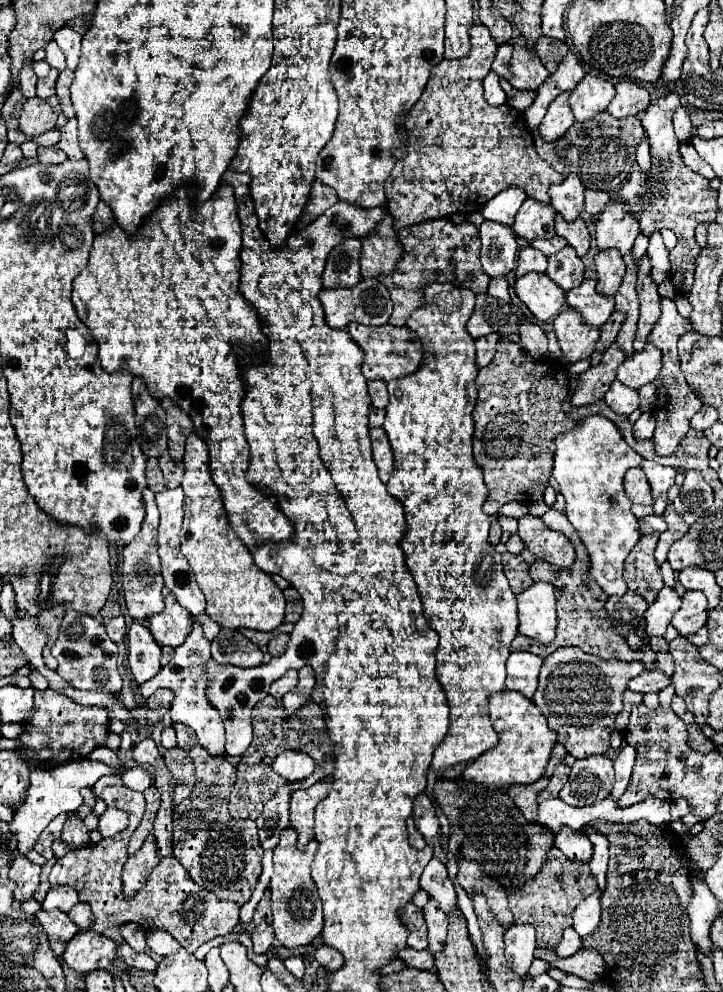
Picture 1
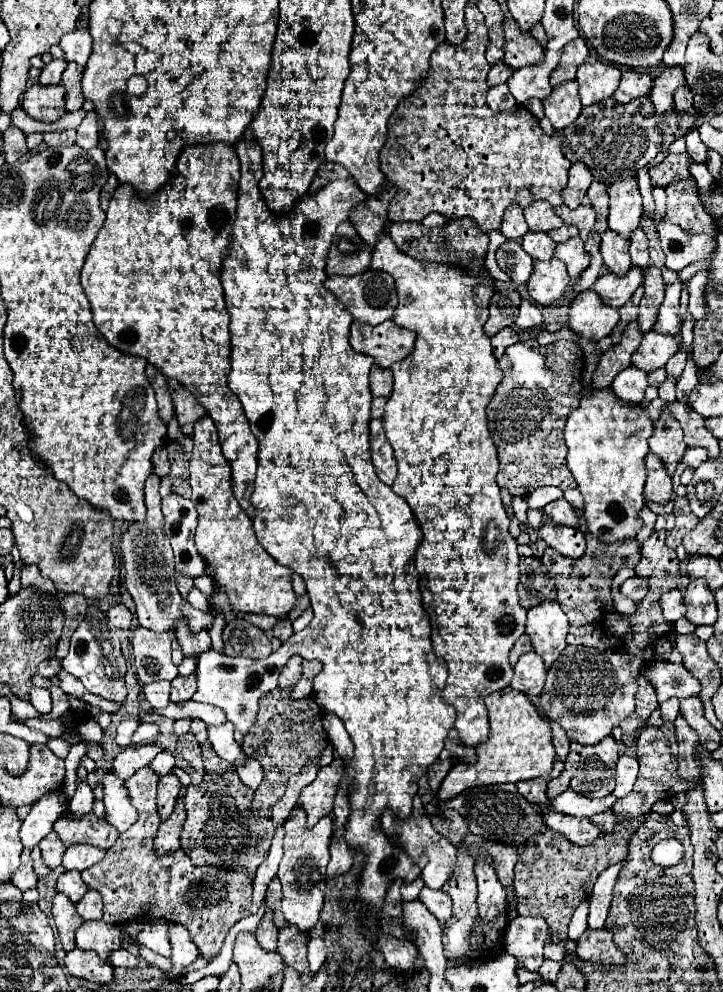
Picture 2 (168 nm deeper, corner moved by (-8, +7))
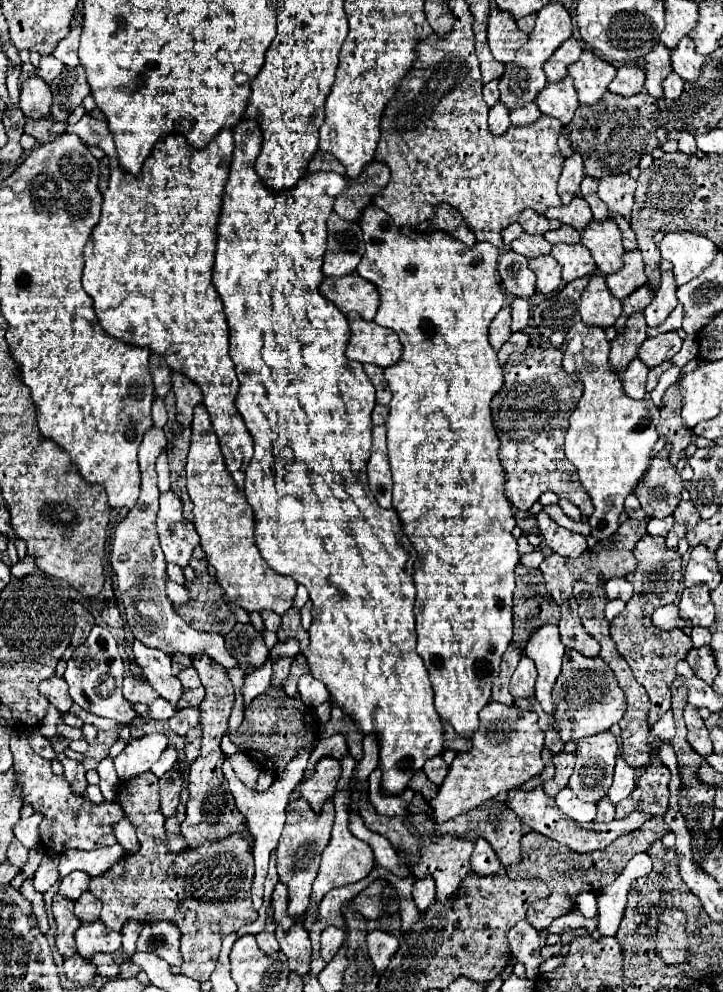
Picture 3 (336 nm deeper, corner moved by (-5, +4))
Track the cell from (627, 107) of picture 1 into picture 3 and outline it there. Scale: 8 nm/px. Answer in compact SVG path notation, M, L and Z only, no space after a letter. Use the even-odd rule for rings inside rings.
M624 65L618 69L616 77L612 79L608 91L618 93L622 97L630 97L636 93L644 93L644 71L634 65Z

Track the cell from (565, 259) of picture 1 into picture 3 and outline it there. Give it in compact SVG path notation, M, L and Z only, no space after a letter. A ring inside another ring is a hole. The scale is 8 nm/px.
M582 243L576 245L554 245L550 255L562 265L562 279L566 283L592 275L596 271L596 263L588 249Z

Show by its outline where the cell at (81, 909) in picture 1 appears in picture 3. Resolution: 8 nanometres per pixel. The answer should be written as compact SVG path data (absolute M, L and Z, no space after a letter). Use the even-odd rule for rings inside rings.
M86 891L76 903L74 903L74 913L80 921L98 921L100 917L100 899L96 899L96 895L92 895L90 891Z

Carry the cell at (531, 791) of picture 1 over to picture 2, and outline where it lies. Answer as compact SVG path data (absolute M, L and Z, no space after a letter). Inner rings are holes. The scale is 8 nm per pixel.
M551 776L535 778L535 780L525 780L525 782L517 782L517 788L519 788L519 792L525 796L525 800L529 800L529 802L535 804L535 806L541 806L541 804L547 802L545 788L547 788L549 780L551 780Z

